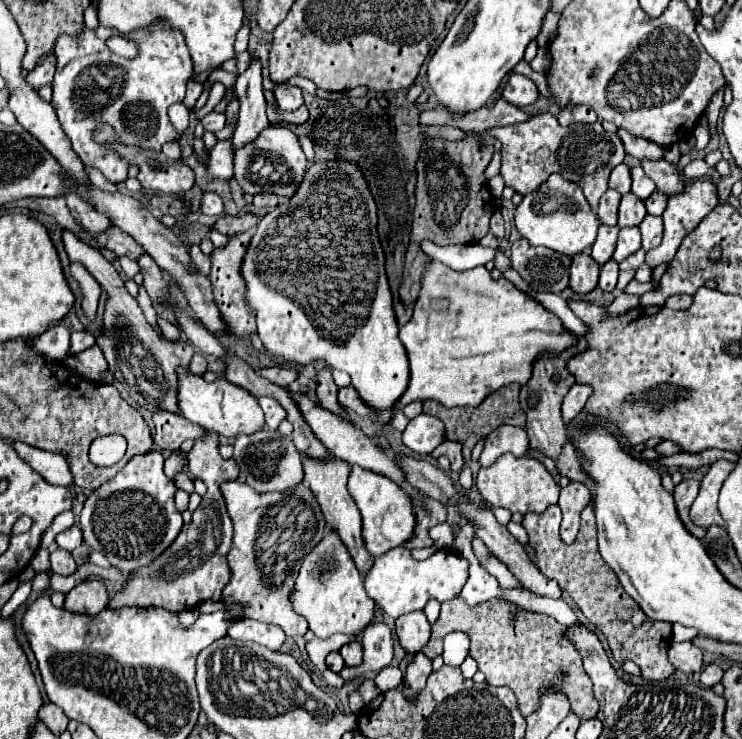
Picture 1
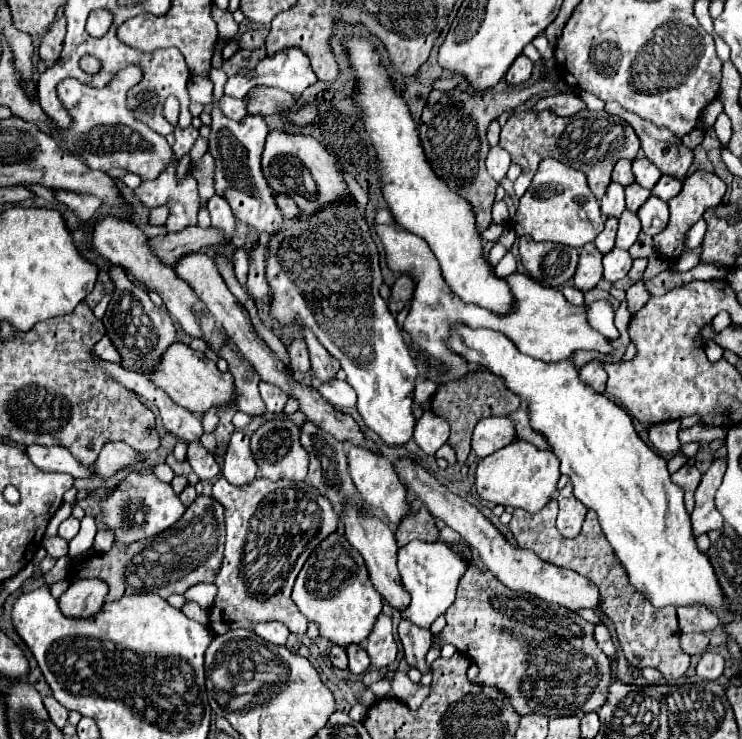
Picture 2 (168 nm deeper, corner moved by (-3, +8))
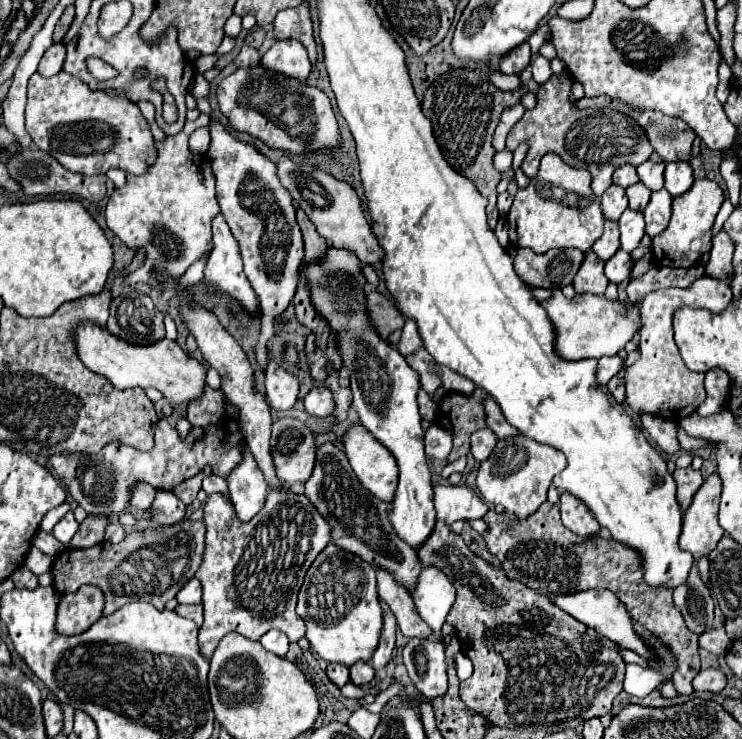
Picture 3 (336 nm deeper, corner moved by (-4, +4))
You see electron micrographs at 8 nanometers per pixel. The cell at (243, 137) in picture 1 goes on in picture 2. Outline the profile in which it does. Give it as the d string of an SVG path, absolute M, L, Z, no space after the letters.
M190 80L190 100L200 104L213 105L211 112L212 132L210 132L210 154L216 158L216 164L226 162L228 166L216 166L216 194L226 198L234 210L234 216L242 220L248 226L254 226L258 230L264 230L268 234L274 234L284 226L284 218L280 210L276 208L274 194L270 186L264 182L264 176L260 174L260 154L264 148L264 138L268 134L268 126L264 122L264 116L246 116L242 120L230 120L221 115L218 102L213 96L213 83L206 80Z

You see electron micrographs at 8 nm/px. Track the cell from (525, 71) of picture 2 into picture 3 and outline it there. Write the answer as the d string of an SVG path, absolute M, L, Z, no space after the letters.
M523 42L521 46L515 46L513 50L509 50L507 54L501 56L499 68L503 74L517 74L517 72L525 70L525 66L529 64L529 58L531 58L529 44Z

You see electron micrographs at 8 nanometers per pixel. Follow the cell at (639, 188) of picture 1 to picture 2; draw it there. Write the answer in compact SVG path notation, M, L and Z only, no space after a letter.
M636 158L632 162L632 172L636 176L636 184L640 184L642 188L648 188L648 190L652 190L652 186L662 176L662 172L652 162L648 162L646 158Z

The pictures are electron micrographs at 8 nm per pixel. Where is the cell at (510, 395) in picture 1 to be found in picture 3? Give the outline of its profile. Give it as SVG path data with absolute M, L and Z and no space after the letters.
M475 390L473 396L463 394L445 394L441 402L453 402L449 408L449 414L443 414L443 418L451 418L451 432L453 432L453 450L447 458L447 462L455 462L459 456L469 454L469 438L475 430L485 428L485 412L481 406L481 400L487 394L483 390Z

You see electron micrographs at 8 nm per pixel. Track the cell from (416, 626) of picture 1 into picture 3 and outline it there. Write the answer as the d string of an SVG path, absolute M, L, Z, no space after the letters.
M409 640L403 648L403 662L415 688L425 698L445 696L447 692L447 658L443 642Z

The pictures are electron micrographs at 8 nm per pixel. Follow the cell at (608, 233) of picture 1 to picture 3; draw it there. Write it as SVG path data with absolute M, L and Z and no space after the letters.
M605 220L605 230L601 238L593 244L593 252L599 254L603 260L609 260L619 250L619 226L617 222Z

